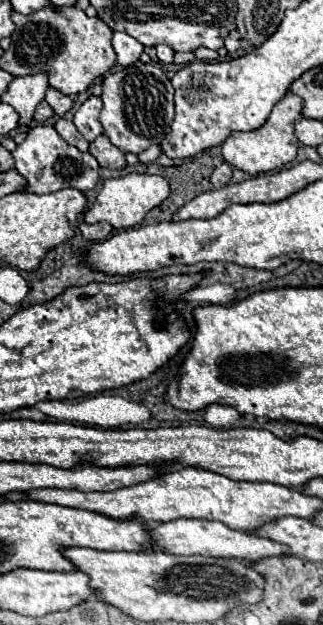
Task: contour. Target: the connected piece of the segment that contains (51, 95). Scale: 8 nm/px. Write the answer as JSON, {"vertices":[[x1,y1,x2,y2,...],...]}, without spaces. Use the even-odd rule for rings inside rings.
{"vertices":[[51,87,45,93,45,101,53,107,55,115,59,115,59,117,63,117,65,113,69,113,71,107,73,107,73,101,69,97,65,97,63,93,59,93,57,89,51,89]]}

